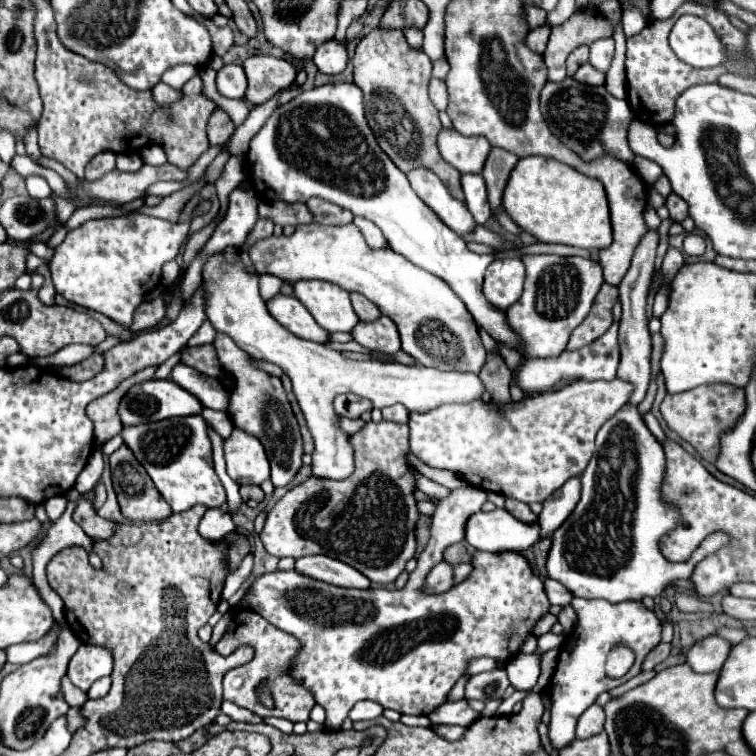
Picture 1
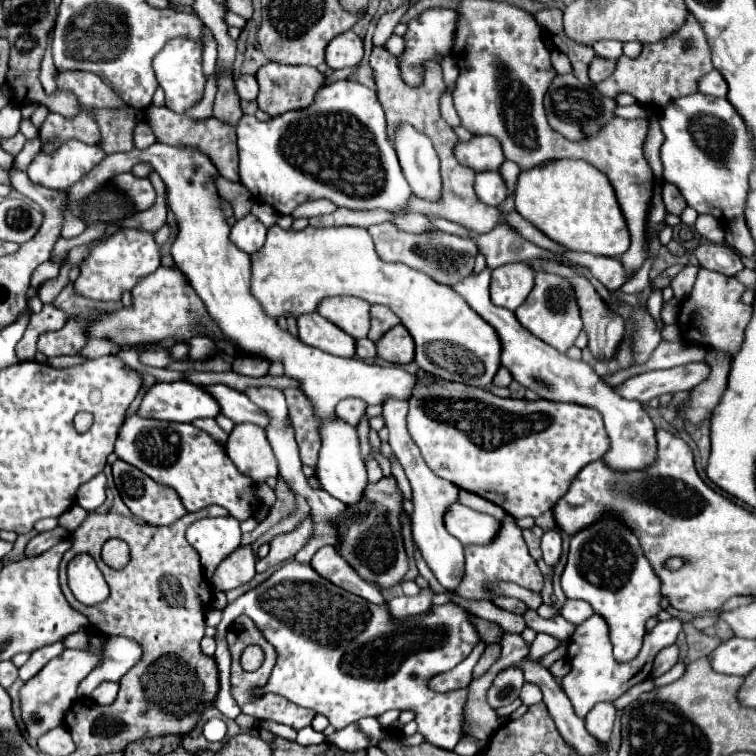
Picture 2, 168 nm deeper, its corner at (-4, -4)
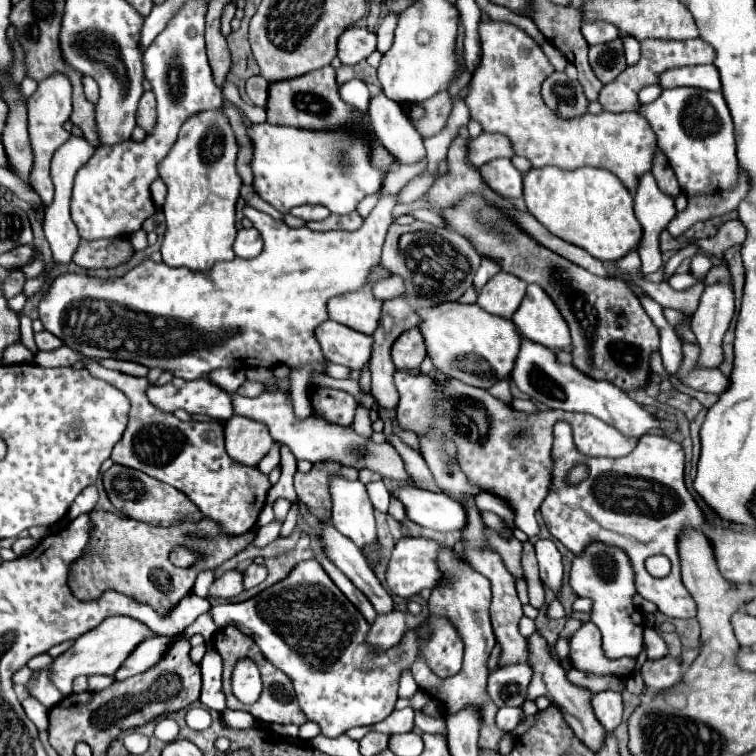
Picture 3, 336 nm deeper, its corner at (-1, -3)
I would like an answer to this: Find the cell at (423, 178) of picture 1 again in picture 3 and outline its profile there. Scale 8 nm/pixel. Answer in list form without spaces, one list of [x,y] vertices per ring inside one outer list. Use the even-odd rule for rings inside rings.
[[[377,95],[371,99],[369,117],[377,139],[399,165],[413,165],[425,159],[423,137],[411,125],[403,105],[385,95]]]

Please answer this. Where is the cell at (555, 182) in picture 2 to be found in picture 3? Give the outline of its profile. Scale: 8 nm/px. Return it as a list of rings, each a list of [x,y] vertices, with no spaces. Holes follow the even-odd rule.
[[[531,169],[523,175],[523,199],[527,211],[553,235],[585,249],[599,261],[617,261],[625,257],[641,239],[643,229],[633,215],[633,195],[607,169]]]

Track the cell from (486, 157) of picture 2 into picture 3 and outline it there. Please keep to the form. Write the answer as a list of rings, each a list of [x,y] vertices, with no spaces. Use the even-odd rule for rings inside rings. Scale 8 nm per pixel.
[[[481,133],[479,137],[469,141],[469,161],[475,167],[485,165],[491,159],[513,157],[513,149],[509,139],[501,133]]]

